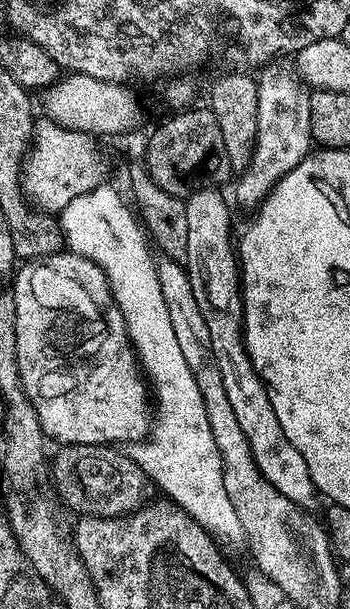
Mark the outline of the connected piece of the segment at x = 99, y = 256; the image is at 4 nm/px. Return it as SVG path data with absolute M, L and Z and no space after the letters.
M103 181L92 190L80 193L80 197L72 197L72 201L68 201L68 205L60 213L60 226L65 246L74 254L88 257L100 265L108 277L110 292L124 317L124 325L128 329L128 337L134 346L138 362L153 394L154 391L158 394L158 412L153 412L148 441L131 442L125 448L126 455L144 469L151 484L158 483L159 489L166 491L165 498L169 502L175 503L180 510L192 516L219 544L243 546L246 543L244 525L240 525L240 516L236 509L232 509L232 500L224 489L222 458L220 449L216 449L216 437L212 437L212 425L208 425L208 409L204 409L204 397L200 397L196 377L192 377L192 369L188 369L188 361L184 361L184 352L180 350L172 330L168 305L164 305L164 293L160 293L160 281L156 277L156 261L154 257L150 257L151 246L139 220L132 212L131 204L127 200L126 204L121 193L116 188L109 187L108 183Z

